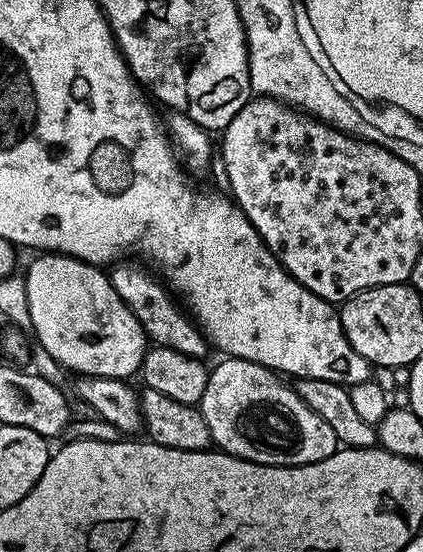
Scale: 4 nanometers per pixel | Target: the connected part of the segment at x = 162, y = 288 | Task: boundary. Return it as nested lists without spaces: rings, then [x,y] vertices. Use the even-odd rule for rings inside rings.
[[[142,263],[115,264],[109,270],[108,276],[112,287],[116,287],[116,295],[124,299],[124,303],[132,311],[132,315],[136,315],[140,327],[154,345],[172,347],[172,351],[180,351],[180,355],[205,358],[208,342],[202,330],[179,304],[175,294],[153,272],[146,273],[145,268],[147,269],[147,266]]]

